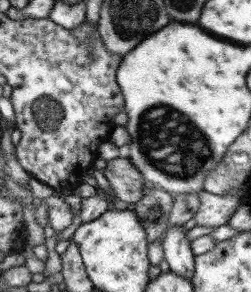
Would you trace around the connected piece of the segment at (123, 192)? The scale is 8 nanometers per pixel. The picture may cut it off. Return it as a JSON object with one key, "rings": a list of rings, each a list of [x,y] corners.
{"rings":[[[117,157],[106,163],[103,171],[117,198],[127,203],[139,202],[144,195],[145,180],[137,167],[129,158]]]}

